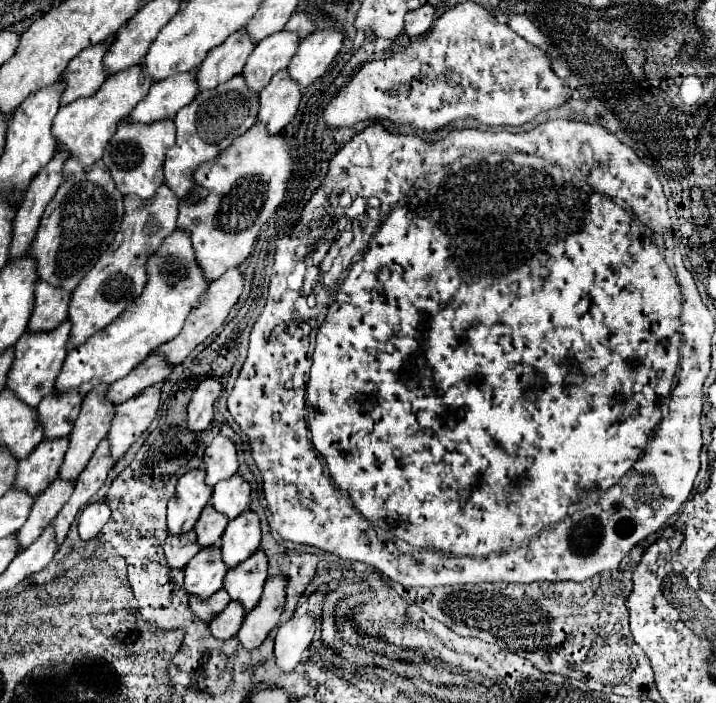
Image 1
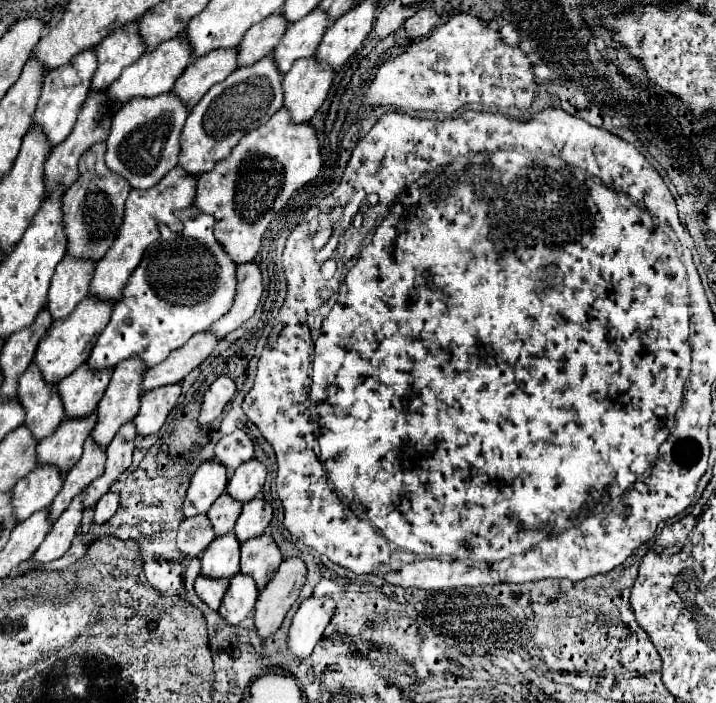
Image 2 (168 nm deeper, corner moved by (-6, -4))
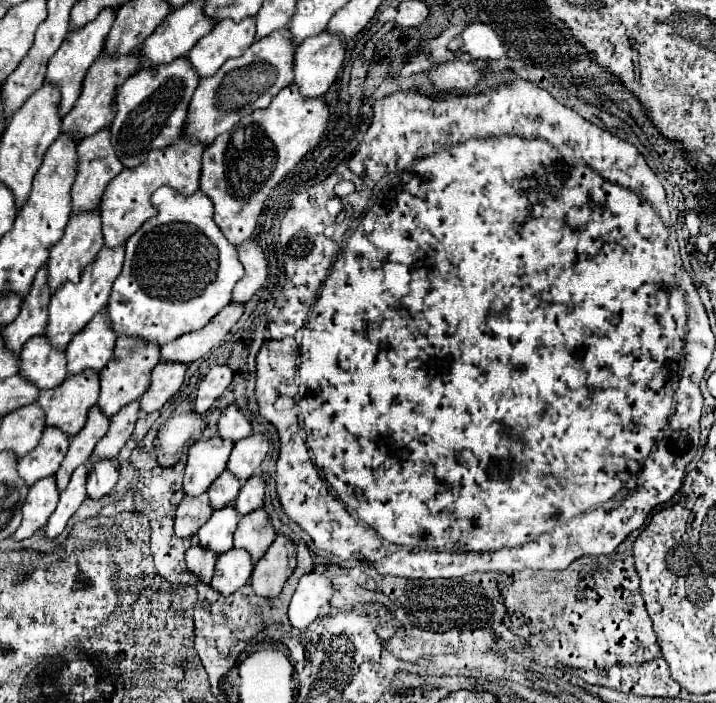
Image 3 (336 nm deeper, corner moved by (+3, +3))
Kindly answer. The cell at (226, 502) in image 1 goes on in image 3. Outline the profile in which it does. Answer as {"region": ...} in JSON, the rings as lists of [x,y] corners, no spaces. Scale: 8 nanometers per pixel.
{"region":[[[250,434],[246,440],[236,442],[228,460],[228,470],[234,476],[238,476],[238,480],[246,482],[252,474],[258,472],[266,454],[268,454],[268,436]]]}

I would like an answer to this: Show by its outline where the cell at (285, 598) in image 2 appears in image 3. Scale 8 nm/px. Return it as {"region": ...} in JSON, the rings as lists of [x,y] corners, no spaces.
{"region":[[[278,534],[270,550],[266,550],[266,554],[258,560],[258,564],[252,570],[250,584],[254,588],[254,594],[264,598],[276,598],[284,582],[292,576],[294,568],[296,544],[288,536]]]}

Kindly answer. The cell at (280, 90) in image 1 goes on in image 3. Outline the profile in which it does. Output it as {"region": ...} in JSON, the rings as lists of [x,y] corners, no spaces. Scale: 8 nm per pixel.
{"region":[[[328,30],[304,40],[294,60],[294,82],[300,94],[306,98],[324,96],[344,66],[344,54],[344,40]]]}

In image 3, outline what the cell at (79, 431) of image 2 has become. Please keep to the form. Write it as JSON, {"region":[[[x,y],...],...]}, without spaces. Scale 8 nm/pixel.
{"region":[[[80,372],[78,376],[66,376],[66,380],[54,388],[54,392],[40,392],[38,404],[46,412],[46,426],[58,426],[64,434],[74,436],[84,428],[90,406],[98,402],[98,372]]]}

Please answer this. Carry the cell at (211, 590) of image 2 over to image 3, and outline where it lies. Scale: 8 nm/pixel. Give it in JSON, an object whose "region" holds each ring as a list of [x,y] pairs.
{"region":[[[194,542],[186,550],[186,564],[188,564],[190,572],[196,574],[204,584],[210,584],[210,580],[212,580],[214,562],[216,562],[214,552],[210,552],[210,548],[202,548],[198,542]]]}

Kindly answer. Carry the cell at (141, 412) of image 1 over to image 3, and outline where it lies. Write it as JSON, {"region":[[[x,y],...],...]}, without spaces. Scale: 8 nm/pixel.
{"region":[[[170,360],[160,362],[152,372],[150,388],[140,398],[140,408],[144,412],[160,410],[180,390],[186,368],[188,368],[186,364],[178,364],[178,362],[170,362]]]}

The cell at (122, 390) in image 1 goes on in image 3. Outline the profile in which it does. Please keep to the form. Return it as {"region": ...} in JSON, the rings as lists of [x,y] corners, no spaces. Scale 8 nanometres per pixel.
{"region":[[[230,302],[202,330],[188,332],[186,336],[180,336],[178,340],[172,340],[170,344],[164,344],[162,346],[162,360],[190,364],[194,360],[202,358],[214,346],[218,346],[220,340],[230,332],[230,328],[240,320],[240,316],[244,312],[244,306],[246,306],[244,302]]]}

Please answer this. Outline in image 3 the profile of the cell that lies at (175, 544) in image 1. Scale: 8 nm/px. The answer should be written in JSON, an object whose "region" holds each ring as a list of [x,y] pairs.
{"region":[[[206,492],[202,496],[184,496],[184,500],[178,504],[176,510],[176,524],[174,524],[174,532],[180,538],[190,538],[198,532],[198,528],[212,516],[212,508],[210,508],[210,500],[206,496]]]}

